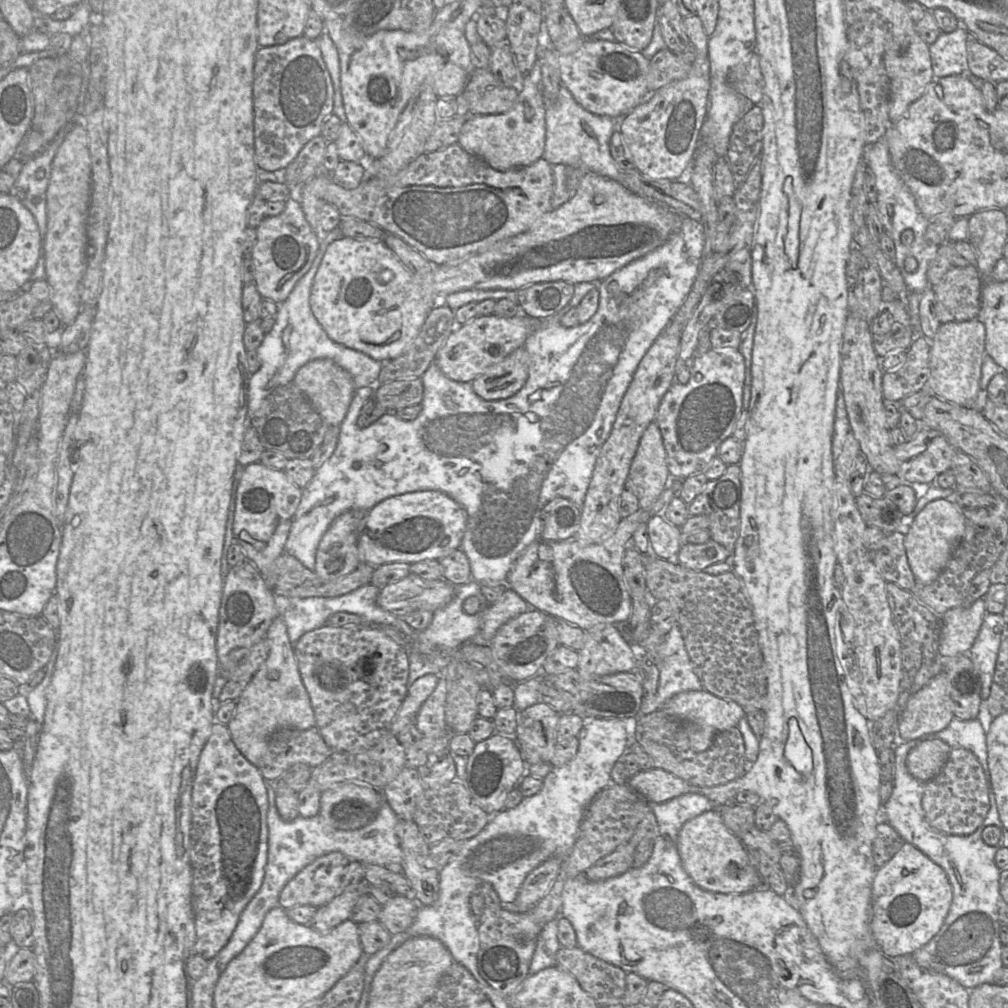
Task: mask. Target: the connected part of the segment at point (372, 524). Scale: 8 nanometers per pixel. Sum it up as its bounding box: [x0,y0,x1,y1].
[358,490,466,567]

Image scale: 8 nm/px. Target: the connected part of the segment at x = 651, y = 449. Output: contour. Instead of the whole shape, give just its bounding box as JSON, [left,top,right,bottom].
[628,422,671,510]

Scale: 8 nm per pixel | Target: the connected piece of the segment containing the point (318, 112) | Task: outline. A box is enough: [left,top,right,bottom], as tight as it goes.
[253,35,333,172]

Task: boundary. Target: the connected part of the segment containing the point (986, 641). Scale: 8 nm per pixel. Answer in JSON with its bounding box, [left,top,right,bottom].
[968,613,1003,701]

